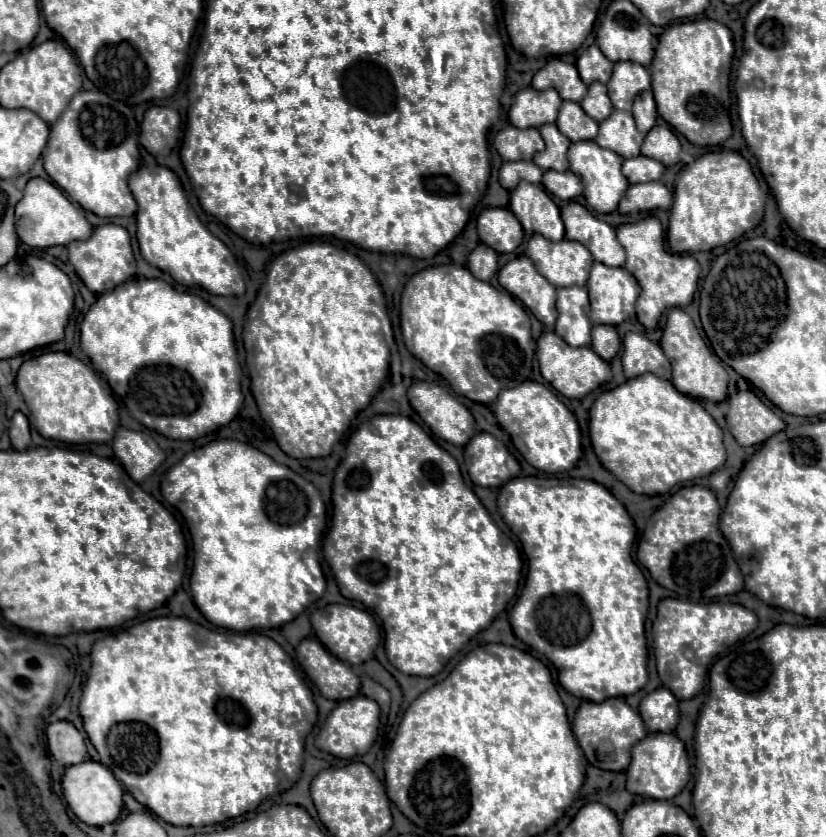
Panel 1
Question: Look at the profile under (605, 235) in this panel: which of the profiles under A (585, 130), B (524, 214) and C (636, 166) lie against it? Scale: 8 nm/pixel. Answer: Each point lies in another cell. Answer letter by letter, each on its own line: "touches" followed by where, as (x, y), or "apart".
A: apart
B: touches (563, 222)
C: apart

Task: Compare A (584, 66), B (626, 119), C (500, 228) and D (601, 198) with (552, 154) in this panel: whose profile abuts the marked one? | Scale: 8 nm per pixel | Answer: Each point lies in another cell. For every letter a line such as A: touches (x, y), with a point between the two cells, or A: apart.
A: apart
B: apart
C: apart
D: touches (567, 156)

